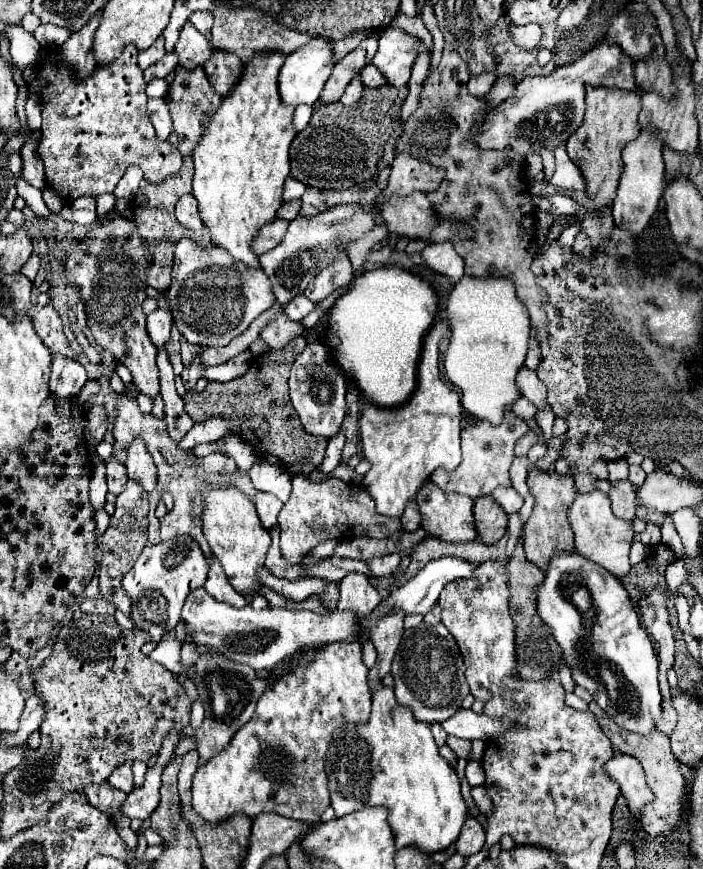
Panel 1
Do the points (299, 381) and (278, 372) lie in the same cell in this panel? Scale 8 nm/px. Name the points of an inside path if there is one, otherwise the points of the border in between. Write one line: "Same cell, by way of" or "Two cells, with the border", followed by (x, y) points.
Two cells, with the border (308, 343), (305, 350), (293, 363), (293, 368), (290, 372), (288, 380), (290, 402), (295, 408), (305, 431), (311, 435), (324, 437), (328, 440)

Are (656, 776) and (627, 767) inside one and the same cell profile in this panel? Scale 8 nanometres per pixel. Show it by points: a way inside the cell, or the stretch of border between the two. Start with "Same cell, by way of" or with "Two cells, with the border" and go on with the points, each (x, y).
Two cells, with the border (614, 750), (631, 755), (631, 757), (639, 761), (643, 766), (647, 785), (654, 795), (652, 803), (643, 809), (638, 824)

